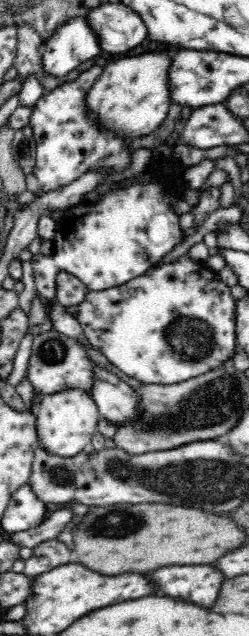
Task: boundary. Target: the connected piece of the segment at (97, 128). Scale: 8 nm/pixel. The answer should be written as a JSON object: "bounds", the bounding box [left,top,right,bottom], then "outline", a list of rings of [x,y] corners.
{"bounds":[29,63,135,192],"outline":[[[94,63],[73,81],[62,80],[56,88],[44,91],[31,109],[29,128],[36,140],[36,164],[33,173],[42,192],[54,191],[90,173],[92,169],[105,173],[120,173],[134,163],[131,143],[135,137],[118,134],[106,128],[100,116],[88,114],[86,97],[104,72],[104,66]]]}

